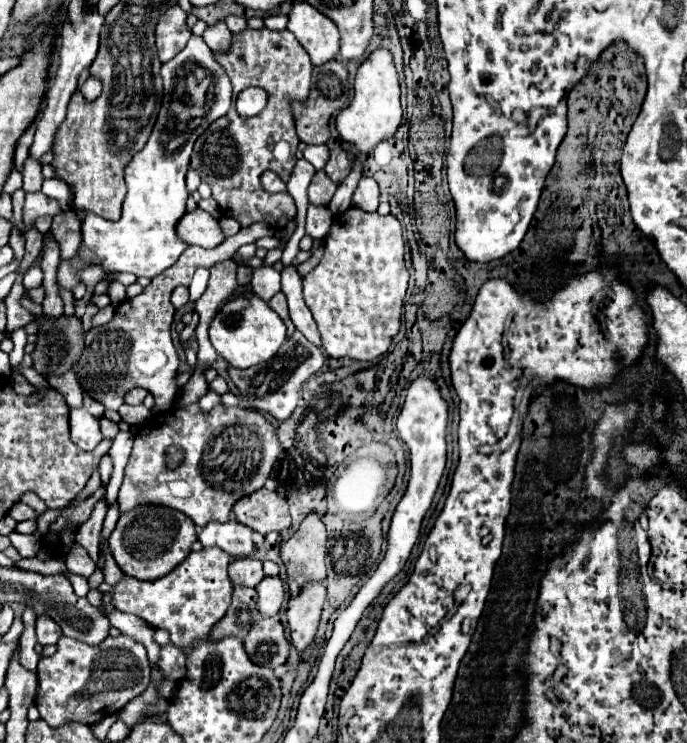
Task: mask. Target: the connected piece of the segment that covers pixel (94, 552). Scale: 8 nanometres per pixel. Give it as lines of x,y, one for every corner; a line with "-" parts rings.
102,496
102,498
96,502
90,518
84,522
84,526
80,526
80,530
78,530
78,534
76,534
76,542
82,544
94,560
98,558
100,528
102,528
102,520
104,520
106,512
108,512
108,504
106,504
106,498

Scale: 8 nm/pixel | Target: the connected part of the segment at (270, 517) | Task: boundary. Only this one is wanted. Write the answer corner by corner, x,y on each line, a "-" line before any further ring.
260,488
258,492
240,498
234,504
232,512
238,522
246,524
248,528
260,534
288,530
292,522
288,502
266,488

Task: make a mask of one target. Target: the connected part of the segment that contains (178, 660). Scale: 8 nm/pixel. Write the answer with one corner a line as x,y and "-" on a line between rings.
176,644
162,646
162,652
160,652
160,668
166,672
168,678
180,680
188,672
186,658
188,656
186,656
186,652
180,646
176,646

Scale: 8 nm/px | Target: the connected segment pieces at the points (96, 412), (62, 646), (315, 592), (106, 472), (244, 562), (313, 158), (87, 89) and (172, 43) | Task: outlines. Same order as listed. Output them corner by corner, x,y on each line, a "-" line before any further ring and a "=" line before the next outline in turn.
83,391
83,406
97,419
100,419
104,413
105,408
98,402
96,402
91,396
88,396
86,392
=
60,636
56,648
54,662
40,662
38,666
36,708
48,726
60,726
64,722
96,724
106,714
116,714
150,684
146,650
130,636
108,636
100,646
88,646
68,636
=
324,582
308,584
308,588
304,588
296,596
296,600
290,600
286,616
288,616
288,626
290,626
290,638
298,652
304,652
314,640
324,600
326,600
=
108,452
101,457
98,470
100,470
101,482
106,486
106,482
108,482
113,471
113,460
=
242,558
242,560
234,560
228,568
230,580
234,586
258,586
258,582
264,578
262,572
262,562
260,560
252,560
252,558
=
326,144
308,146
308,148
304,150
304,158
306,158
316,170
322,170
322,168
324,168
324,164
328,162
328,156
330,156
330,152
328,152
328,146
326,146
=
88,78
80,90
82,90
84,98
88,98
88,100
94,100
96,96
100,96
100,90
102,90
102,86
100,86
100,82
98,82
98,80
94,80
94,78
=
172,6
156,26
156,50
160,62
174,58
188,42
190,30
186,28
186,12
180,6

